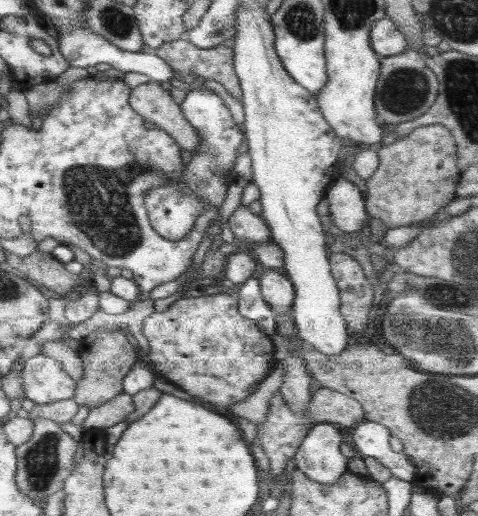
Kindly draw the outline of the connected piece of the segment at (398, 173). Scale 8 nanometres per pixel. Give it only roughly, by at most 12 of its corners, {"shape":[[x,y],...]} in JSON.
{"shape":[[441,124],[378,149],[366,214],[390,229],[457,195],[457,145]]}

